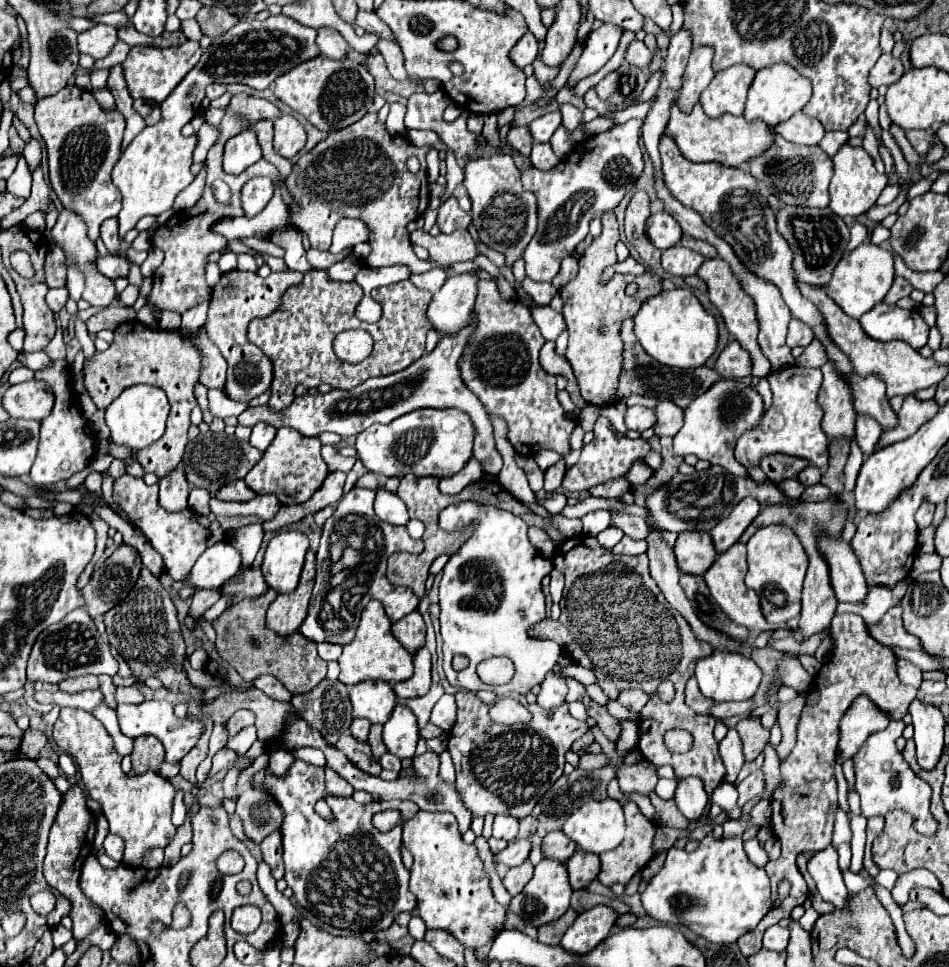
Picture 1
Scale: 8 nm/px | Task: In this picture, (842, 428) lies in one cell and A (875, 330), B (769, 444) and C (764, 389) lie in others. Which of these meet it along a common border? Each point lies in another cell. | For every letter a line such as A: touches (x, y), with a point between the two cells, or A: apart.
A: apart
B: touches (821, 407)
C: apart

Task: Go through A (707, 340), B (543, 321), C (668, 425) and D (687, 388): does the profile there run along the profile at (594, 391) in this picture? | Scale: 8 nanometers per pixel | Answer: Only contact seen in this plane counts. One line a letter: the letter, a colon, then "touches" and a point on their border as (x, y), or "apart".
A: touches (645, 301)
B: touches (563, 318)
C: apart
D: touches (622, 355)

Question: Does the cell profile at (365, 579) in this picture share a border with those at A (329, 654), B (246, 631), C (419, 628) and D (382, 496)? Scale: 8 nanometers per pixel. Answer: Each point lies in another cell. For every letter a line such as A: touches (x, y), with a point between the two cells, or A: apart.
A: touches (330, 643)
B: touches (306, 638)
C: touches (403, 617)
D: touches (379, 518)

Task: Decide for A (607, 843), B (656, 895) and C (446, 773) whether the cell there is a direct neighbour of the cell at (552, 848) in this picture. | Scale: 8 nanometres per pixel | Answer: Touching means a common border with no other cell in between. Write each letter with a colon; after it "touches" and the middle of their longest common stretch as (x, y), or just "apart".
A: touches (569, 838)
B: apart
C: apart

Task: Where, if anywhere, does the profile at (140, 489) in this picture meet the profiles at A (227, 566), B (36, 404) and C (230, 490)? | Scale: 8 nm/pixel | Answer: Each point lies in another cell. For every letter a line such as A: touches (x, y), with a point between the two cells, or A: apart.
A: touches (199, 556)
B: apart
C: apart

